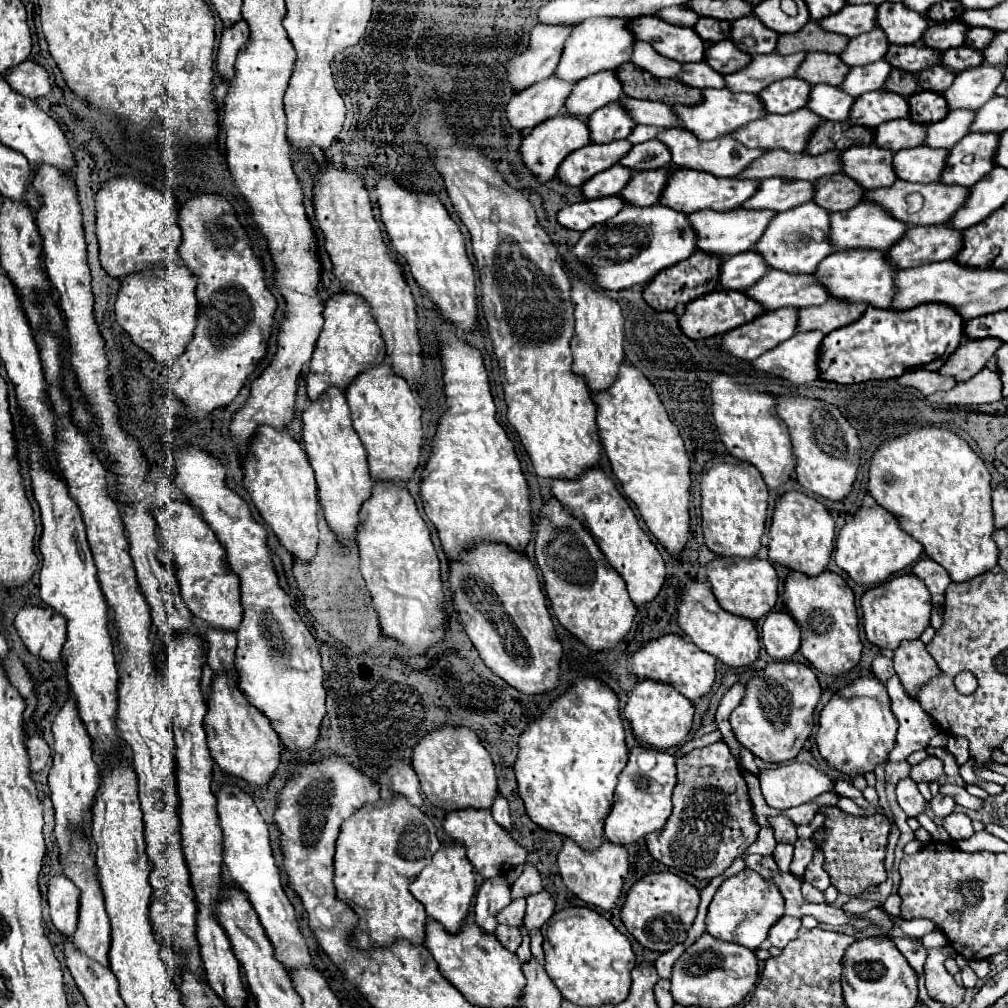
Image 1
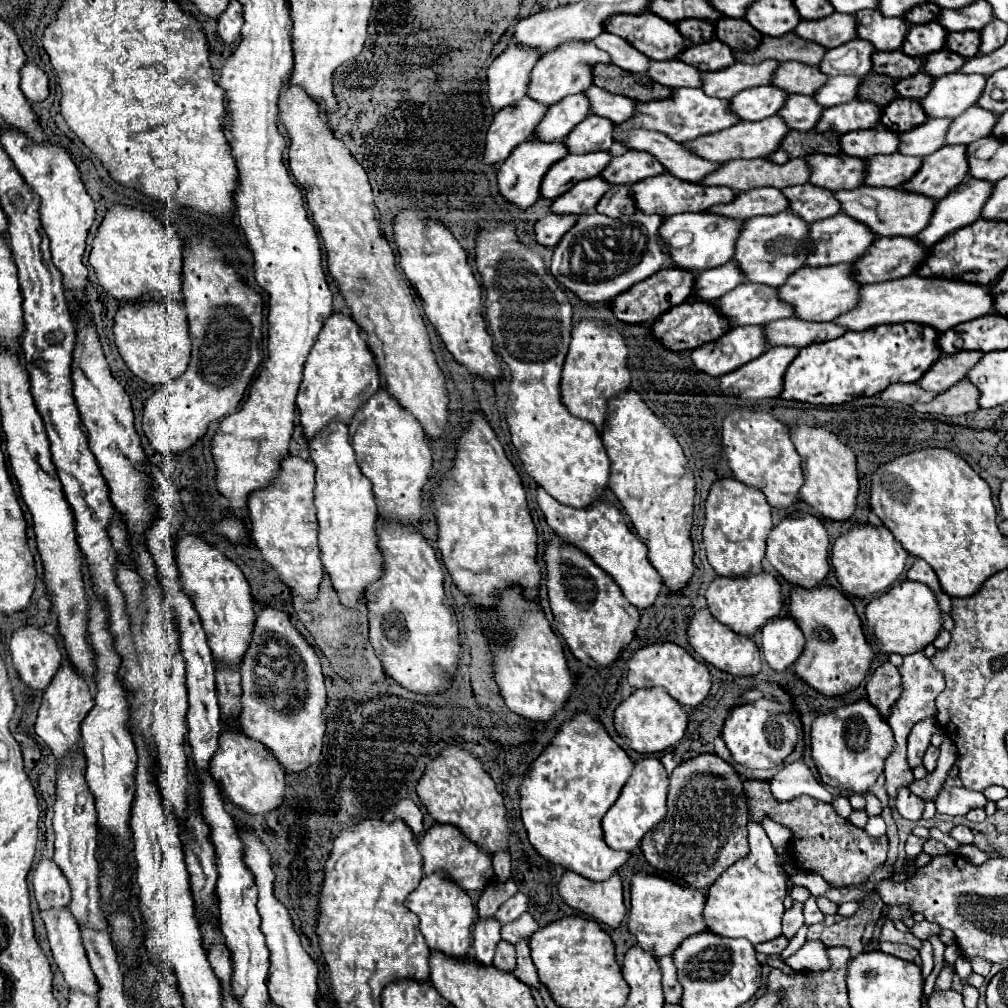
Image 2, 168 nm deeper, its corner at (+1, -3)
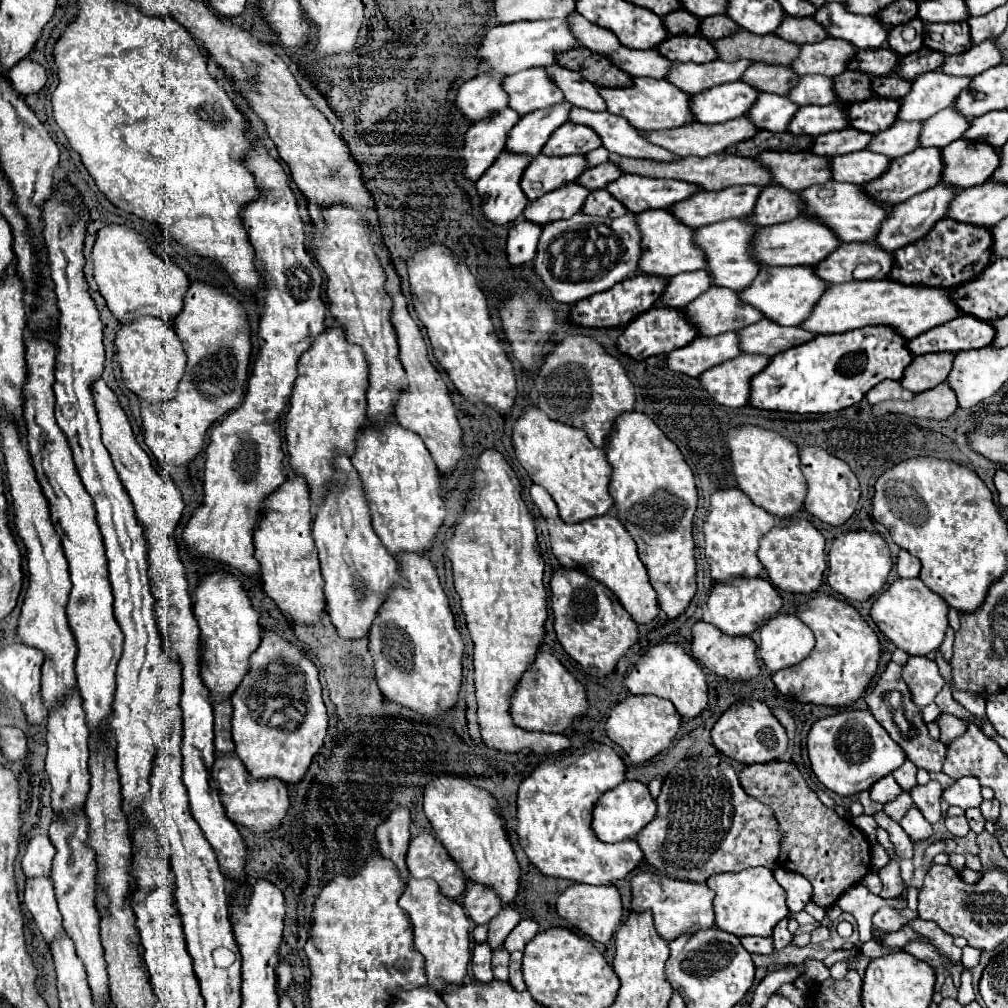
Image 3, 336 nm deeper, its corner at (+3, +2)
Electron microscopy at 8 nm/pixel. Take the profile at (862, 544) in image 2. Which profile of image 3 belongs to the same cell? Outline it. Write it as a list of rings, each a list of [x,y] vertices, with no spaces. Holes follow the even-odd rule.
[[[848,531],[834,539],[828,551],[828,585],[850,601],[868,601],[878,595],[890,575],[892,555],[880,533],[872,531]]]

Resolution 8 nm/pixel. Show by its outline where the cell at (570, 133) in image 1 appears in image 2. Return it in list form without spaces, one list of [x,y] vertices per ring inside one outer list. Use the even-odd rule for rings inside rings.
[[[532,138],[520,146],[516,146],[512,150],[512,154],[500,164],[498,170],[498,186],[500,186],[500,194],[510,200],[512,204],[520,206],[520,208],[528,208],[536,202],[536,198],[540,196],[540,184],[542,178],[546,176],[546,172],[550,170],[552,164],[556,164],[556,160],[568,156],[568,146],[564,142],[542,142],[538,138]]]

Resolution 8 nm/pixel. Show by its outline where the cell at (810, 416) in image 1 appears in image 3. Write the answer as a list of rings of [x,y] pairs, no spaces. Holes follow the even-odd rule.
[[[804,447],[800,451],[800,461],[802,461],[802,473],[808,483],[808,495],[804,499],[804,509],[816,519],[832,527],[844,525],[856,511],[856,505],[860,499],[860,485],[858,485],[856,475],[850,471],[846,463],[832,457],[820,447]]]

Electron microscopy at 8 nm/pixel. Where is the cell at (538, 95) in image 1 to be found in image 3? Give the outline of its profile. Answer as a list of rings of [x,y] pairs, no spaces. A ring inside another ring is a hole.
[[[508,107],[490,119],[482,119],[464,135],[464,175],[470,181],[478,181],[482,173],[496,161],[500,151],[504,151],[504,141],[508,131],[518,123],[518,115]]]

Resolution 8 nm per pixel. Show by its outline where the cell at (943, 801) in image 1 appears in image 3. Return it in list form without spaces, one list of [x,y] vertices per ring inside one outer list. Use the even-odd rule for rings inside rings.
[[[962,777],[958,779],[952,787],[948,787],[944,791],[944,801],[948,805],[958,805],[962,809],[970,809],[970,807],[980,807],[982,793],[980,793],[980,783],[974,777]]]

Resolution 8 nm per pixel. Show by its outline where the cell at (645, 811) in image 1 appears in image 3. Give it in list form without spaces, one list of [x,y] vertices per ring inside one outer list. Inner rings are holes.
[[[624,781],[614,789],[602,793],[592,811],[592,831],[604,843],[618,843],[634,839],[642,827],[646,827],[656,815],[656,803],[648,787],[640,781]]]

